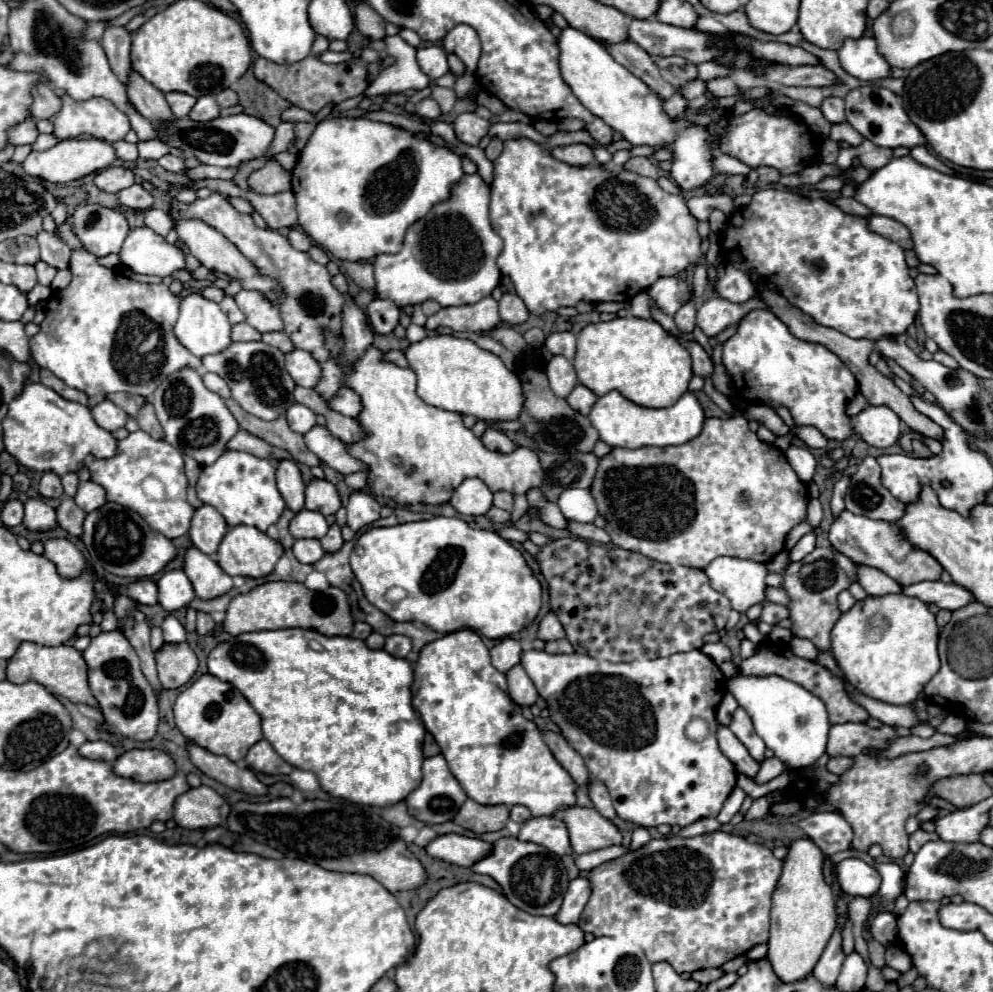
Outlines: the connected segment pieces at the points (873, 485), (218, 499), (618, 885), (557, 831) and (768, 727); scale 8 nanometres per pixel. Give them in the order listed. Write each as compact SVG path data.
M867 456L867 464L861 464L851 478L845 494L845 508L853 514L861 514L873 520L893 522L903 516L903 502L899 502L881 484L881 470L875 458Z
M235 450L223 452L215 464L201 468L197 480L197 498L203 504L215 506L225 516L229 526L247 524L259 528L261 532L275 524L285 510L285 500L281 498L275 482L275 466L265 458Z
M727 832L651 840L587 874L591 898L577 924L583 932L595 934L595 938L625 938L643 948L651 964L669 962L679 974L717 968L735 956L743 956L755 944L769 940L769 906L781 870L783 860L775 858L769 846L749 844L745 838Z
M531 816L529 820L525 820L521 824L517 838L523 842L541 844L559 856L573 854L567 828L565 828L563 820L559 820L555 816Z
M737 674L727 680L727 690L729 690L729 694L735 696L739 706L745 708L745 712L751 716L757 736L785 764L783 774L779 774L771 782L762 785L754 783L749 777L739 773L736 786L743 788L751 798L767 796L773 790L785 790L789 786L789 774L793 770L811 768L825 754L827 732L831 728L827 710L825 710L825 704L819 698L815 698L809 690L805 690L803 686L799 686L791 680L785 680L781 676Z

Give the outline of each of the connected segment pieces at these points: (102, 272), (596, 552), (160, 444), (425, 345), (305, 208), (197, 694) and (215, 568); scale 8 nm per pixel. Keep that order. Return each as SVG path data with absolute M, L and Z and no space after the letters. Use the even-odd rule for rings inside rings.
M71 250L69 270L73 272L71 284L49 298L45 320L39 324L41 330L29 338L29 346L33 360L41 368L51 370L69 388L83 390L89 396L89 406L95 406L109 392L129 392L147 398L169 374L185 366L195 370L201 366L201 360L173 336L173 326L179 316L179 298L171 294L165 284L143 284L125 278L111 268L103 268L97 258L85 250Z
M559 538L559 540L549 540L545 546L541 546L535 560L539 562L541 574L549 584L551 610L559 616L559 622L565 628L567 640L573 644L575 652L587 654L599 660L629 662L629 660L641 660L643 656L659 658L659 656L671 656L677 652L689 652L689 650L701 648L705 644L703 638L707 634L719 632L725 628L731 612L731 604L727 596L711 588L703 570L663 564L663 562L639 556L635 552L627 552L617 546L595 544L581 538ZM625 602L635 602L639 604L641 612L649 612L649 614L641 614L641 626L633 626L631 630L625 630L617 624L619 608Z
M137 430L117 442L117 454L111 458L85 458L85 468L91 472L91 480L101 484L109 502L117 502L143 516L151 528L163 532L169 540L189 532L193 508L187 502L187 478L183 472L183 456L177 448L171 448L165 440L155 440L147 432Z
M425 336L405 350L409 368L417 374L417 394L431 406L471 414L483 422L515 420L523 408L523 392L517 376L505 368L499 356L479 348L473 340L457 336Z
M327 118L327 120L321 120L315 128L315 132L311 134L307 146L299 152L299 160L297 160L297 166L293 168L293 194L297 198L297 212L299 212L299 226L327 252L331 252L333 256L341 258L341 260L369 260L369 258L375 258L379 254L395 254L399 252L399 248L403 246L403 236L405 236L405 230L419 218L423 218L435 204L443 202L449 198L449 192L451 192L451 186L463 176L463 168L461 168L461 156L455 154L453 150L445 148L445 146L437 146L437 144L431 144L429 140L425 138L419 138L403 128L397 128L393 124L385 124L385 122L375 122L375 120L369 120L369 118Z
M203 674L191 686L187 686L177 696L173 712L175 712L175 724L187 740L195 742L197 746L213 754L223 754L233 762L243 760L247 750L263 738L261 718L253 710L253 706L245 700L245 696L231 684L211 674Z
M195 546L183 554L183 570L189 576L197 598L211 600L227 594L233 588L233 578L221 570L221 566Z

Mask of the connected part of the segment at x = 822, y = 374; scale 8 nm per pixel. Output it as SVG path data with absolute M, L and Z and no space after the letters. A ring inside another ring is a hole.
M751 310L741 320L737 332L723 344L723 364L731 374L735 396L747 402L785 406L797 426L815 426L831 440L845 440L853 434L845 406L857 394L855 376L825 346L797 340L773 312ZM813 346L817 346L817 372L809 368Z

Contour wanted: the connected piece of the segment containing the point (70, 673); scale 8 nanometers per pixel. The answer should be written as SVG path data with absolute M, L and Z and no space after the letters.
M23 642L17 648L15 656L7 662L7 680L15 682L15 684L33 680L33 682L43 684L51 694L65 696L67 700L71 700L75 704L89 704L93 708L99 708L99 704L95 704L95 698L91 696L91 690L87 684L87 664L83 660L83 654L69 644L51 648L51 646L41 646L35 642Z

